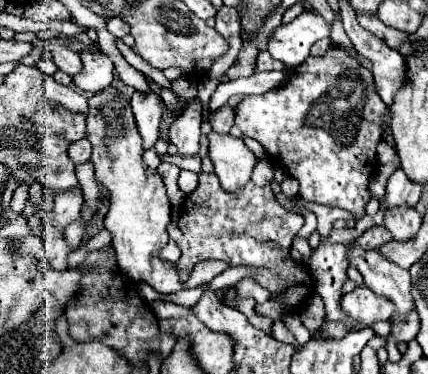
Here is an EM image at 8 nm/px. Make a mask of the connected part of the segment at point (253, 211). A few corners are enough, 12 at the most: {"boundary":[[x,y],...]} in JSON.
{"boundary":[[200,173],[178,223],[180,279],[202,259],[252,265],[290,311],[314,291],[290,255],[304,217],[268,185]]}

